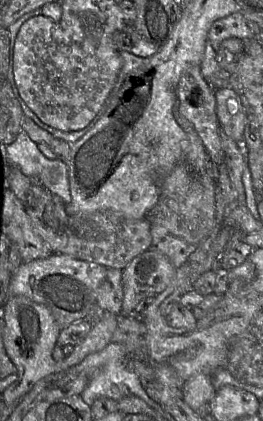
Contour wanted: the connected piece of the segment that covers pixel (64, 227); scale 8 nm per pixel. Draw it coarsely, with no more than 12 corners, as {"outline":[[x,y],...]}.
{"outline":[[35,181],[25,206],[54,254],[108,268],[101,312],[120,314],[122,270],[150,249],[146,218],[68,215]]}

